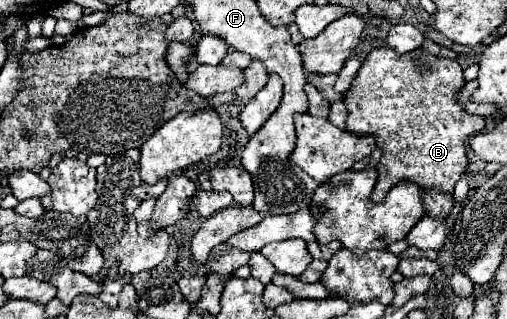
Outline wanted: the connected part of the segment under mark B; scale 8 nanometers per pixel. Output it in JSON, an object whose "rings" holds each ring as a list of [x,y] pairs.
{"rings":[[[378,47],[366,55],[352,87],[344,95],[344,103],[348,107],[346,129],[356,135],[374,135],[376,147],[382,151],[380,163],[376,167],[378,181],[370,195],[374,203],[380,203],[384,195],[402,179],[418,183],[422,189],[432,189],[432,187],[440,191],[454,189],[454,183],[460,179],[460,175],[466,171],[468,165],[466,143],[472,135],[484,129],[484,119],[466,113],[456,101],[456,93],[462,89],[462,85],[464,85],[464,77],[458,61],[440,59],[422,49],[416,49],[414,53],[398,55],[390,47]]]}

